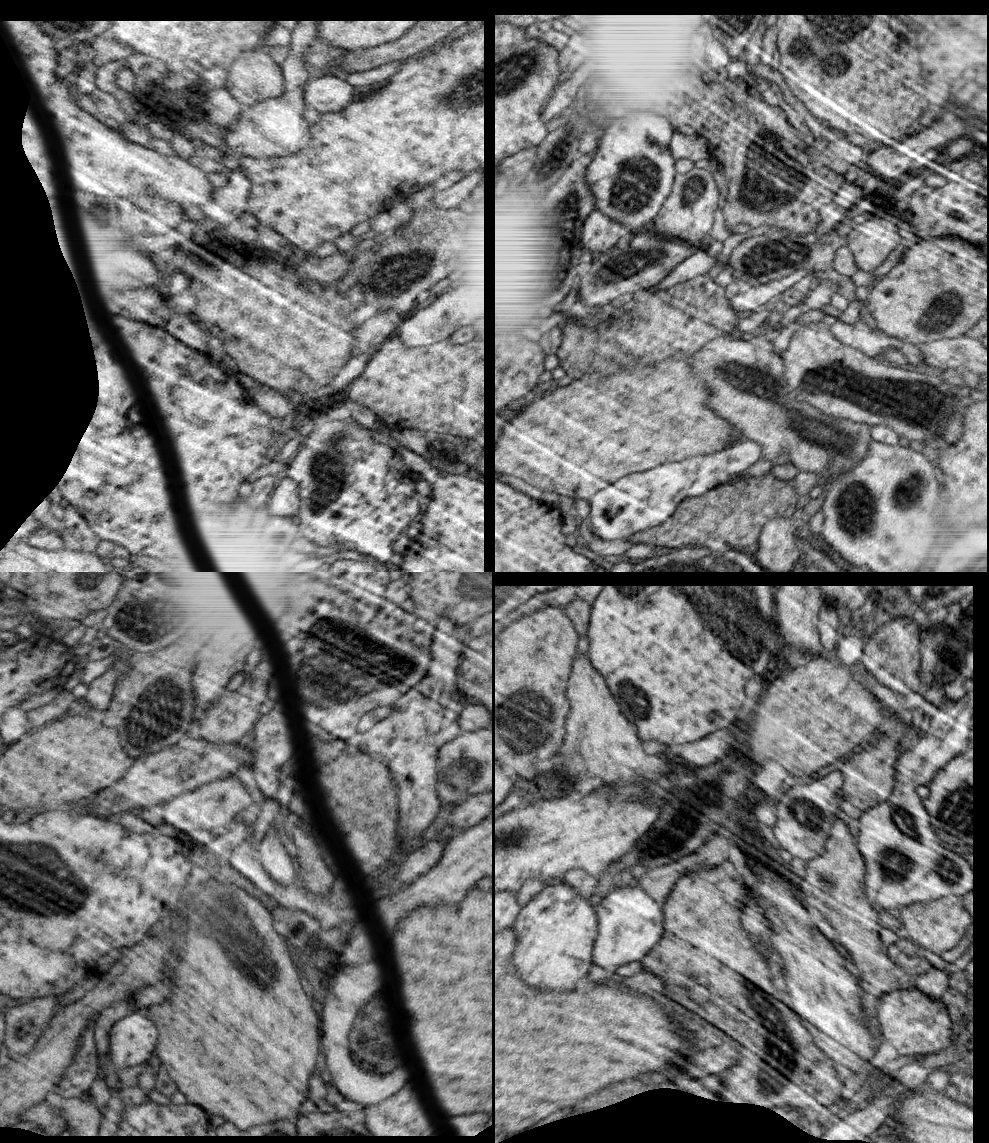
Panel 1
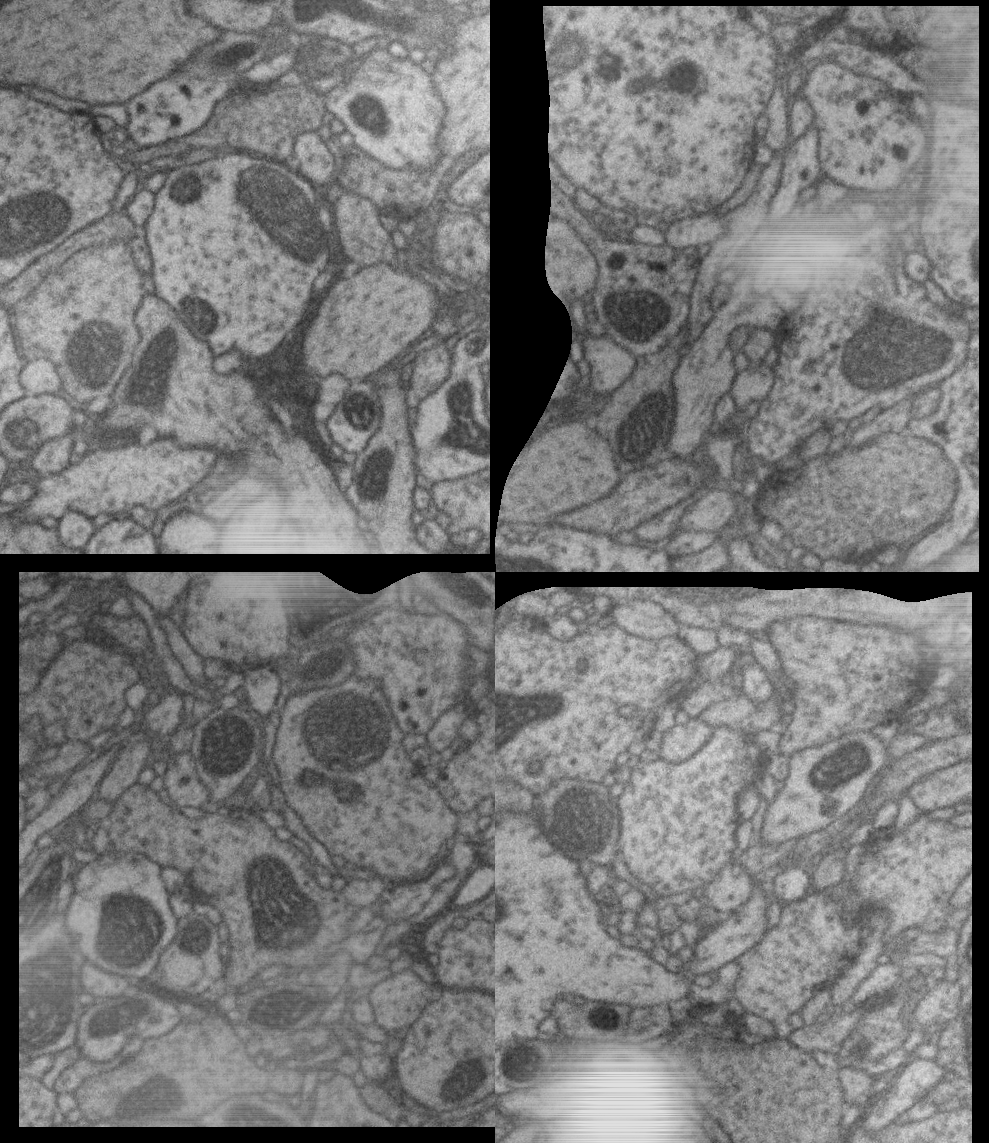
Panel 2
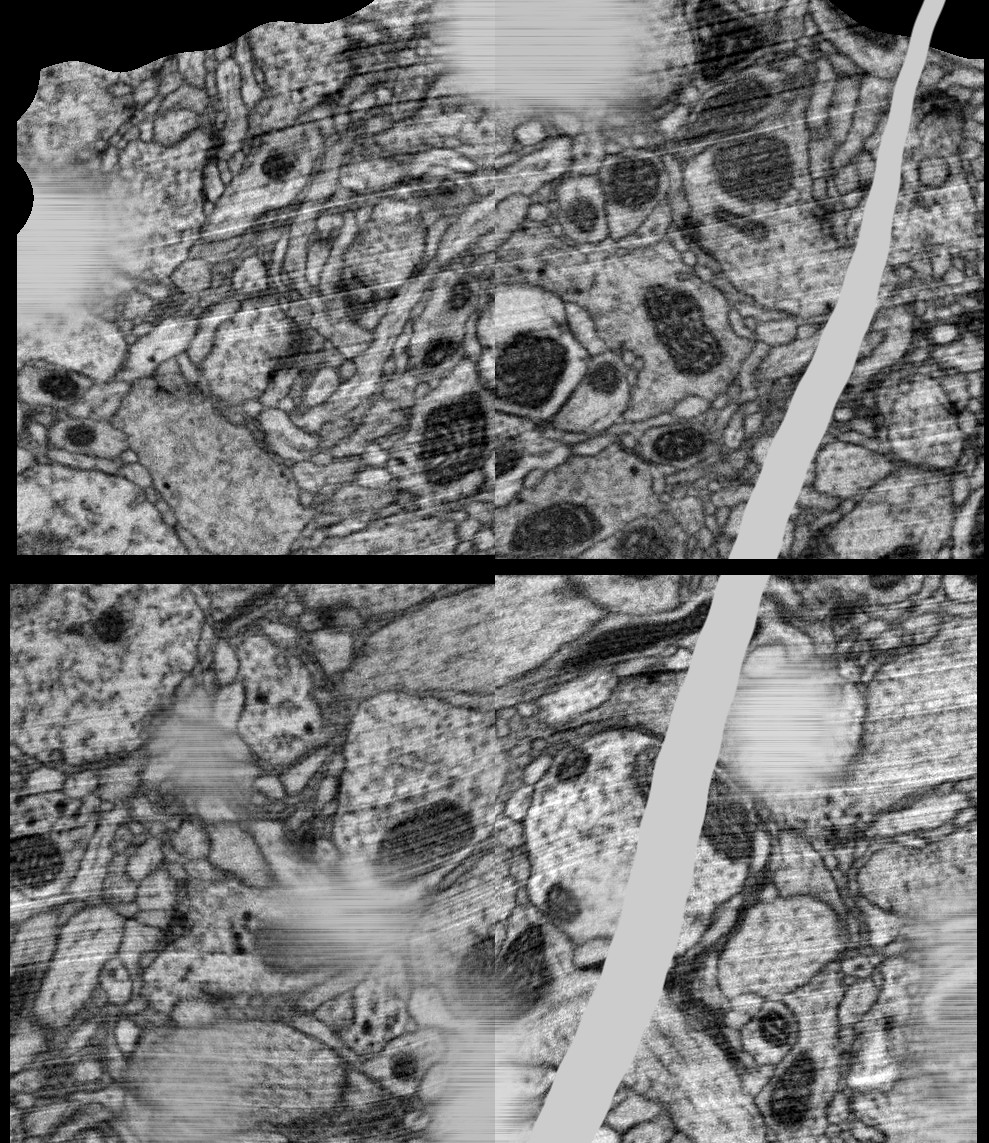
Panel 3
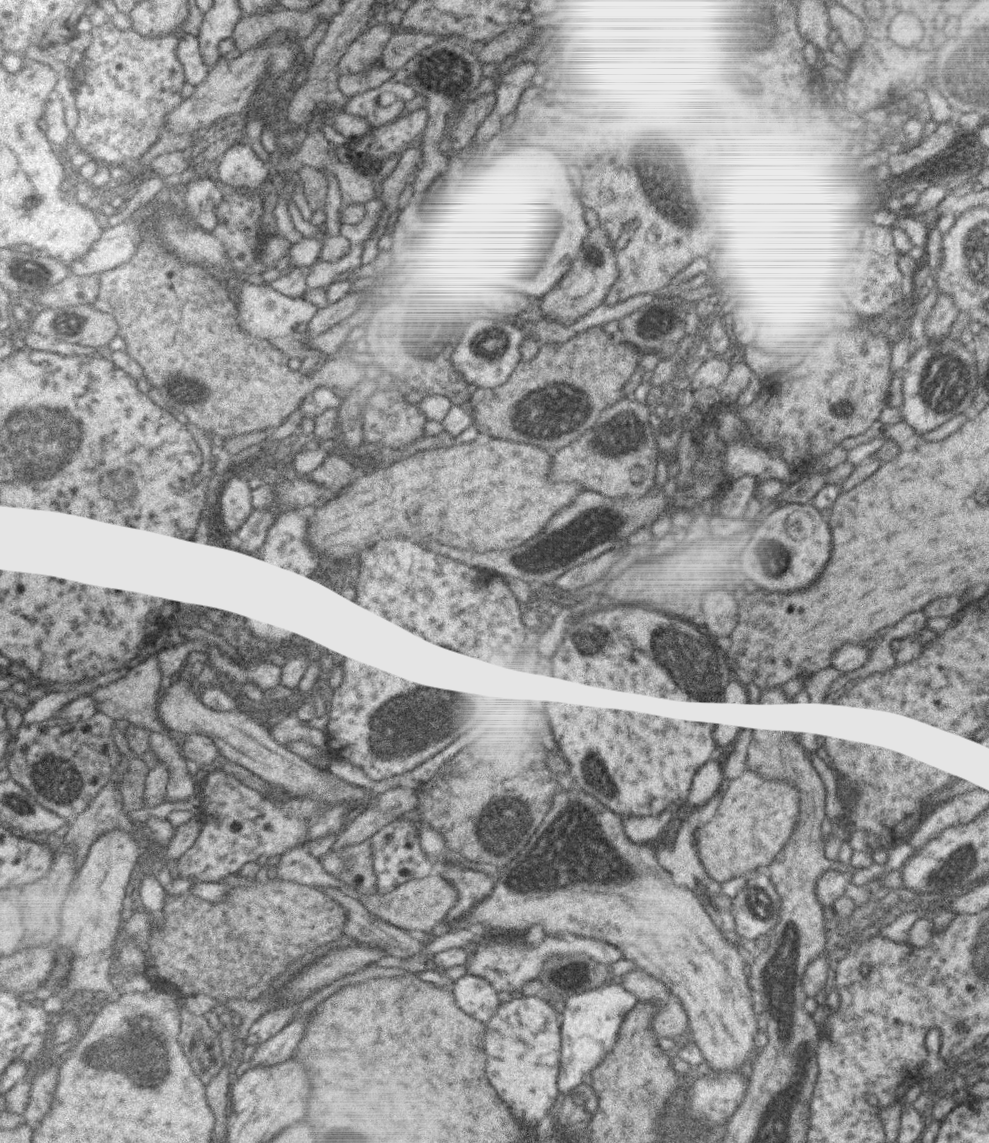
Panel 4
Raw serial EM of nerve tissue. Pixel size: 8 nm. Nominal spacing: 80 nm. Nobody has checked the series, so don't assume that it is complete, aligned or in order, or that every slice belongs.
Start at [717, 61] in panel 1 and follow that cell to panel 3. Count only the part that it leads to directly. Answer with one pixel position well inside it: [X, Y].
[581, 219]

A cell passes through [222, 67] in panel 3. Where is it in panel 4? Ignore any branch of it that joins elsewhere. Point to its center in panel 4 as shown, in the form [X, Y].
[220, 23]

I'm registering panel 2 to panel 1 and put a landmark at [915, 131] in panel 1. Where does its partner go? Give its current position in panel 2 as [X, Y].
[439, 863]

